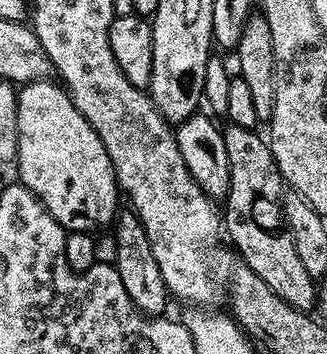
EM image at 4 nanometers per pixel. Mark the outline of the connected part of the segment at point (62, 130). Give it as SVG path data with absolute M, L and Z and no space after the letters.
M53 80L33 81L18 89L18 165L17 180L27 185L40 203L67 231L90 233L101 225L109 226L119 212L120 190L114 178L114 168L108 159L104 143L96 131L86 122L84 115L76 111L70 94Z

